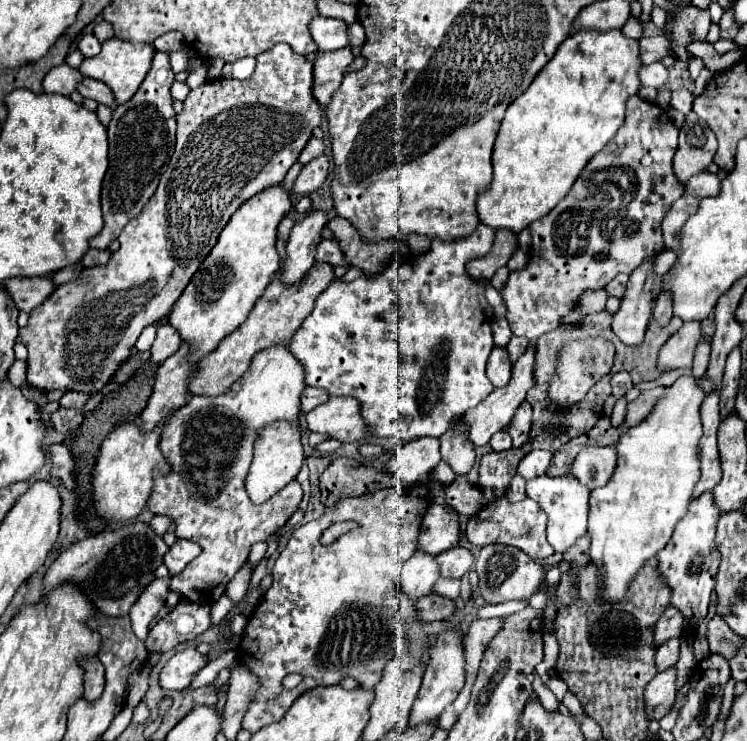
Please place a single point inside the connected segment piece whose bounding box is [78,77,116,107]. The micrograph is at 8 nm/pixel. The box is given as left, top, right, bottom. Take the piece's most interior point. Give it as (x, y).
(89, 88)

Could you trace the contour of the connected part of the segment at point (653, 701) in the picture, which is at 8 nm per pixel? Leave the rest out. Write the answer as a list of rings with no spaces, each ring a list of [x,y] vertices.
[[[666,669],[658,673],[644,689],[644,709],[648,721],[660,721],[676,699],[676,669]]]

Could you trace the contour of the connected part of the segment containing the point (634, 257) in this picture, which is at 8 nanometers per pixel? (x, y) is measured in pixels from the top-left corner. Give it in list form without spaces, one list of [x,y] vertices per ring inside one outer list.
[[[638,95],[628,97],[626,101],[626,121],[600,153],[596,153],[586,169],[578,175],[578,181],[572,185],[566,199],[562,199],[542,221],[530,225],[532,235],[532,253],[530,261],[520,271],[510,271],[508,281],[500,289],[500,295],[506,305],[506,319],[514,335],[528,337],[534,341],[546,331],[552,331],[560,325],[560,319],[568,315],[578,303],[580,295],[588,289],[604,289],[618,273],[630,275],[644,261],[654,257],[664,249],[662,245],[662,217],[666,209],[682,197],[684,185],[674,177],[672,157],[678,149],[678,129],[670,121],[664,109],[656,103],[648,103]]]

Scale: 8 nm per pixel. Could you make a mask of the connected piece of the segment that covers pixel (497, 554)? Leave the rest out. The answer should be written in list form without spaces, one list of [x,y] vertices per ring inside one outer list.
[[[506,545],[482,547],[480,557],[474,563],[474,569],[480,577],[480,583],[478,583],[480,595],[490,605],[498,605],[498,603],[514,601],[514,599],[528,599],[532,593],[538,591],[542,577],[544,577],[540,563],[536,563],[532,557],[526,557],[526,553],[522,553],[518,549],[510,549]]]

